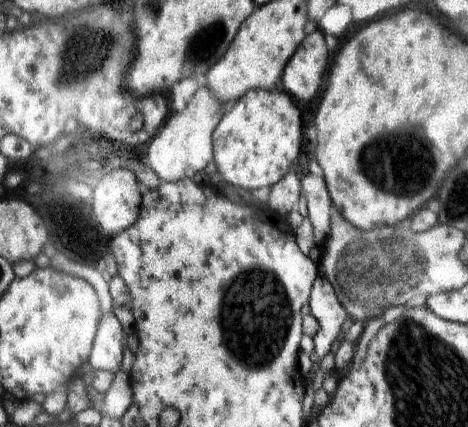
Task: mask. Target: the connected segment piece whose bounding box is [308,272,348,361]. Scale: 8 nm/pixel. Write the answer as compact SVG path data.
M320 272L312 286L309 303L311 316L319 323L318 331L312 338L314 339L314 352L321 361L330 352L330 347L334 340L337 340L341 333L341 326L348 316L338 303L333 286Z

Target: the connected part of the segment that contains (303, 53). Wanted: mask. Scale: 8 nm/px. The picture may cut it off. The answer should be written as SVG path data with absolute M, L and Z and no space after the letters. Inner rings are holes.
M319 28L306 35L302 44L296 48L282 73L284 91L294 100L312 100L320 88L326 72L326 46L328 40Z

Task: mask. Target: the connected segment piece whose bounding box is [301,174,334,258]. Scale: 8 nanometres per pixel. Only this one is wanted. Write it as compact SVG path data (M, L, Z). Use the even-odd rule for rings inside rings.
M306 175L301 180L301 189L306 195L308 220L314 228L314 242L317 245L314 255L318 258L329 236L330 216L334 206L322 176Z

